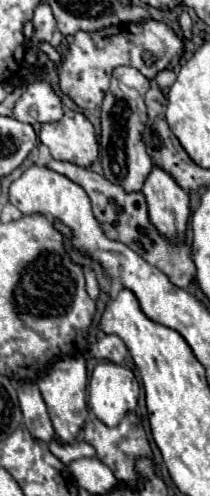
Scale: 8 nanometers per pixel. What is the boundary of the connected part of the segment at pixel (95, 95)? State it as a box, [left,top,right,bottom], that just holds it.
[58,20,184,108]

